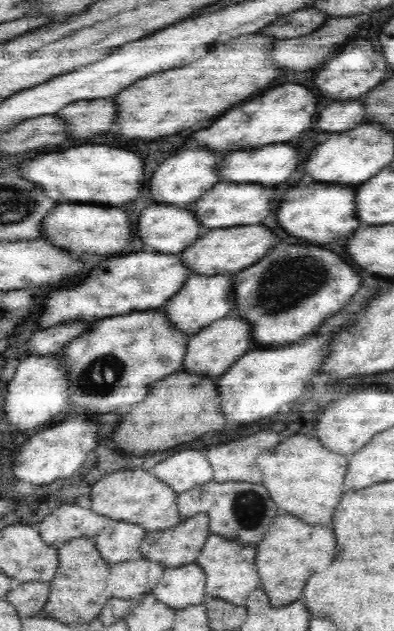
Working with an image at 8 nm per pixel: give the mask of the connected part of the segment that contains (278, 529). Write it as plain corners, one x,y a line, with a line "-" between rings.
292,514
275,518
269,534
256,544
256,569
261,584
274,607
295,602
301,598
307,578
315,568
327,566
337,554
335,532
327,526
307,526

